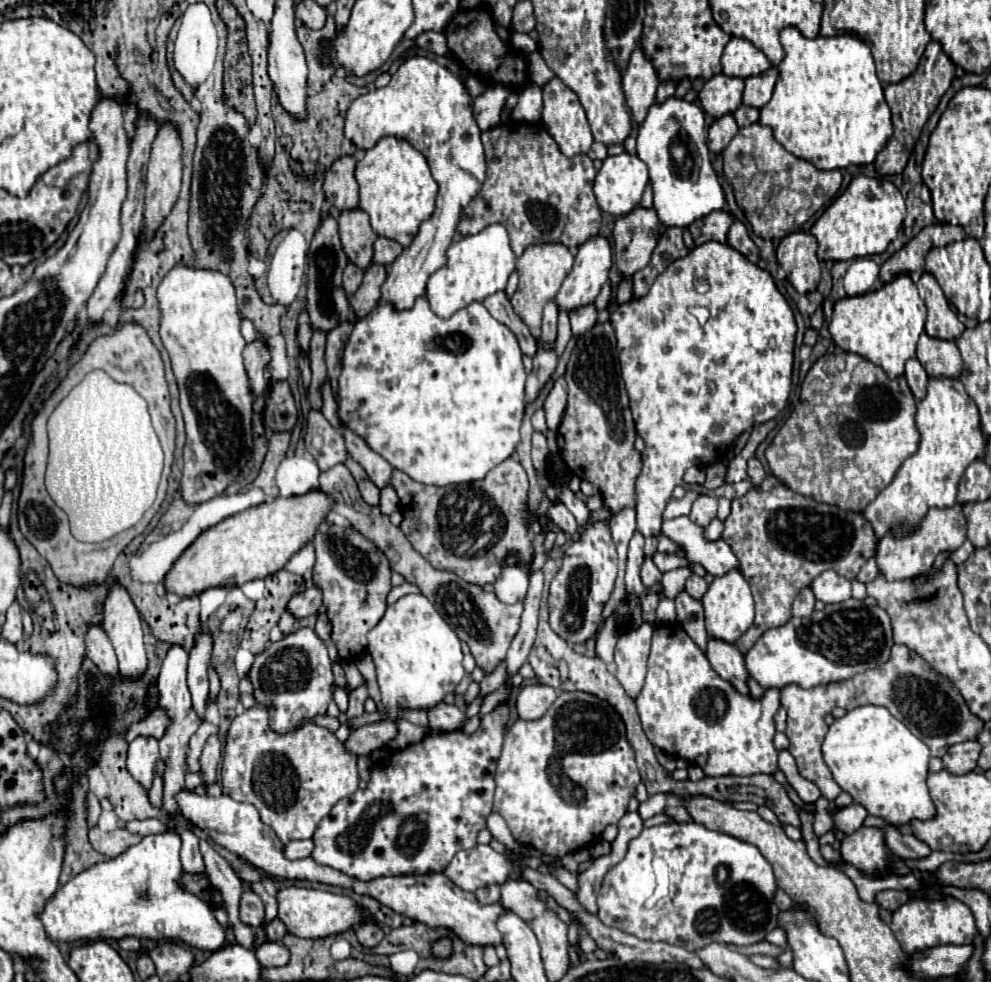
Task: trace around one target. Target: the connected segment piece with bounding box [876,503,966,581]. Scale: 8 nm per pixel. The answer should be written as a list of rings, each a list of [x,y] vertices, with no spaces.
[[[954,505],[950,509],[938,509],[932,507],[926,517],[922,519],[920,527],[912,529],[908,535],[904,537],[896,537],[894,533],[886,533],[886,537],[882,537],[878,541],[878,549],[876,549],[876,563],[880,573],[886,577],[886,581],[896,581],[896,579],[912,579],[918,577],[920,573],[926,573],[936,555],[944,553],[944,551],[956,551],[962,543],[966,541],[966,519],[962,513],[962,505]]]

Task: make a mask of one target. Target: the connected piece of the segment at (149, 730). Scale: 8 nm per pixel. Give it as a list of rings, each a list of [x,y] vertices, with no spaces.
[[[156,709],[146,719],[134,723],[132,727],[128,727],[126,741],[130,743],[138,735],[150,735],[150,737],[162,739],[162,733],[166,733],[166,713],[162,713],[162,709]]]

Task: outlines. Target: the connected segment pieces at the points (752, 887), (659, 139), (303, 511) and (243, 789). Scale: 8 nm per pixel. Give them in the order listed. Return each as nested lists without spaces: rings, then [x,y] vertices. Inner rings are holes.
[[[664,823],[646,827],[630,841],[626,857],[610,869],[598,895],[598,917],[604,925],[648,941],[666,941],[696,951],[708,943],[752,945],[778,925],[774,903],[776,877],[760,851],[736,837],[710,831],[698,823]]]
[[[668,97],[664,103],[652,103],[644,121],[638,125],[638,157],[648,165],[652,189],[654,189],[654,209],[658,211],[660,223],[664,227],[688,227],[694,219],[700,219],[712,211],[724,209],[724,191],[710,163],[710,151],[706,145],[706,123],[704,111],[696,103],[684,99]]]
[[[316,489],[300,497],[276,497],[272,501],[230,515],[218,525],[206,529],[186,553],[172,565],[164,579],[166,591],[178,597],[190,597],[210,587],[242,585],[252,579],[264,579],[280,571],[288,559],[314,539],[320,523],[334,507],[334,497]]]
[[[262,707],[246,709],[242,717],[232,721],[222,775],[224,791],[236,801],[252,803],[282,843],[310,839],[318,821],[330,813],[332,805],[358,789],[356,755],[332,731],[306,723],[290,733],[274,733],[268,723],[268,711]]]

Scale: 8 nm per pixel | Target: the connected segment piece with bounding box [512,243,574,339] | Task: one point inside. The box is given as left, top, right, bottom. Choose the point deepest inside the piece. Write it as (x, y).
(543, 267)

